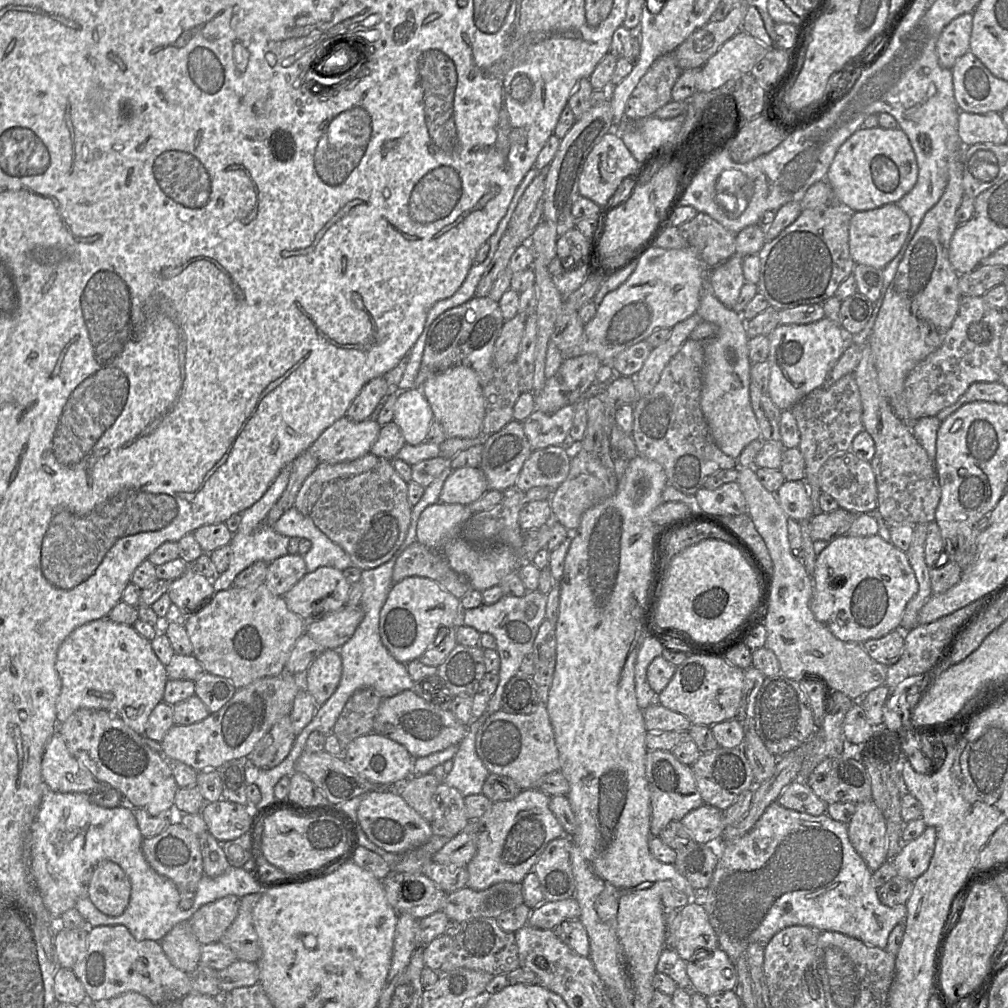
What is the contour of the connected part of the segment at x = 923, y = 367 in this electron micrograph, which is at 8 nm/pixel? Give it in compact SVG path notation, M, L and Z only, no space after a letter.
M962 296L958 313L950 329L943 336L942 344L933 353L919 362L904 382L904 393L909 421L936 416L941 410L953 405L975 382L998 382L1004 368L1000 355L1000 339L1006 322L1001 310L989 306L980 296Z

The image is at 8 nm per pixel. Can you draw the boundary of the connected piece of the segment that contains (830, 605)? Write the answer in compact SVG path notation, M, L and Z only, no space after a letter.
M878 534L840 535L817 555L810 609L817 621L838 639L862 644L898 629L918 583L906 552Z

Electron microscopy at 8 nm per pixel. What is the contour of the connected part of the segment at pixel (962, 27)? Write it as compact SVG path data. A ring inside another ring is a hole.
M972 13L954 18L944 27L936 42L936 54L941 67L952 69L955 62L969 51Z

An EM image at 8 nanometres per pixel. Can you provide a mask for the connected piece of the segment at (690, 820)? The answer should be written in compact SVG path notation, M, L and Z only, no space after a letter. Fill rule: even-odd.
M707 804L690 811L680 822L697 844L720 842L726 828L722 811Z

